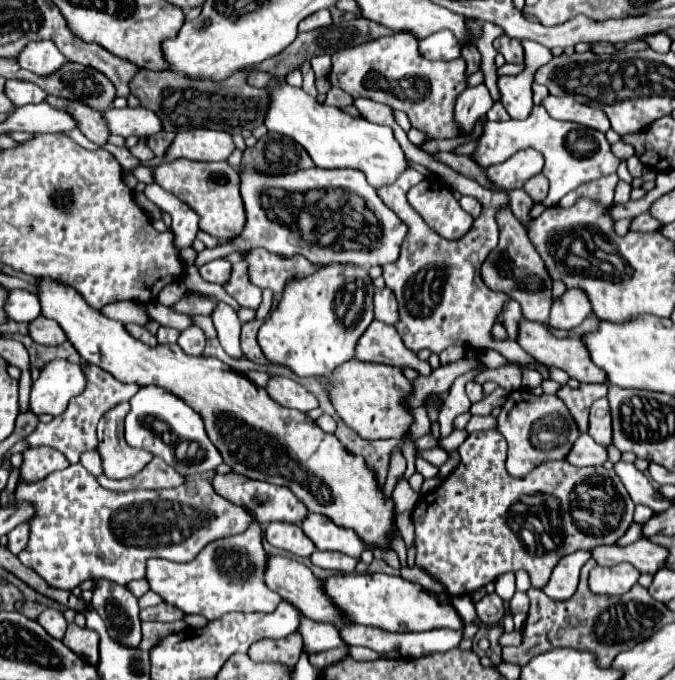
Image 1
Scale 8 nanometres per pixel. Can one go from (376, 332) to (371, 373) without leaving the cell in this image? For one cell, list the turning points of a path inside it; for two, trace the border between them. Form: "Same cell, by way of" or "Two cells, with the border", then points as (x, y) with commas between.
Two cells, with the border (355, 359), (362, 360), (362, 362), (377, 362), (389, 364), (393, 367), (403, 369)

